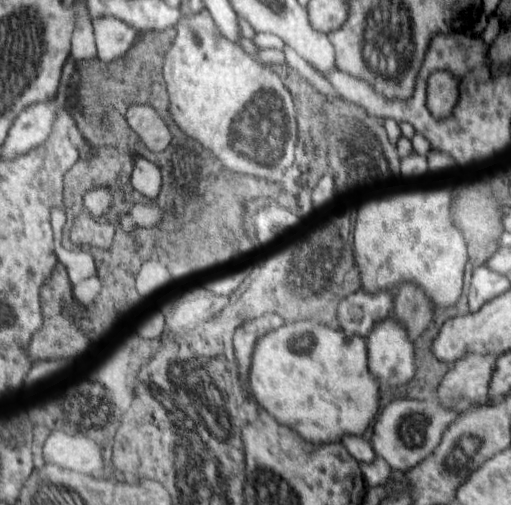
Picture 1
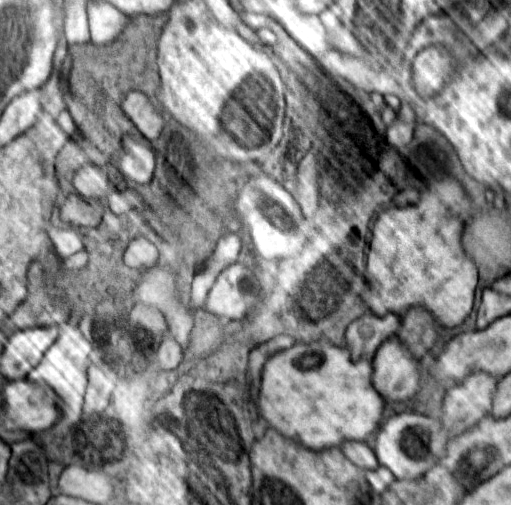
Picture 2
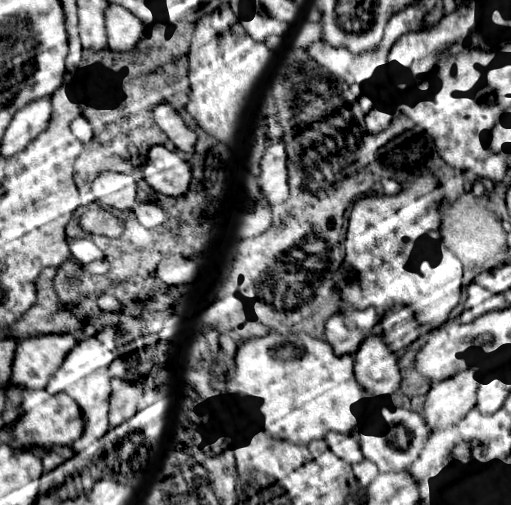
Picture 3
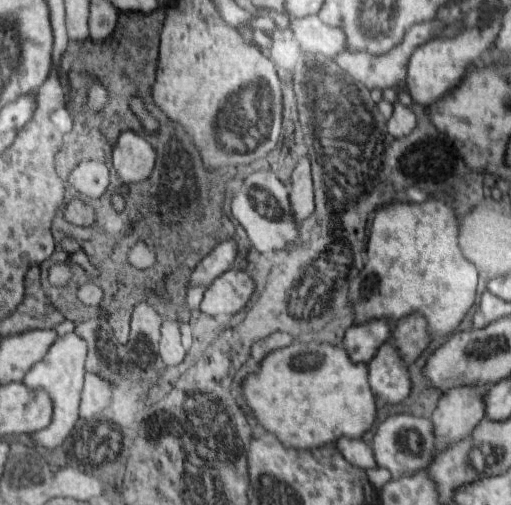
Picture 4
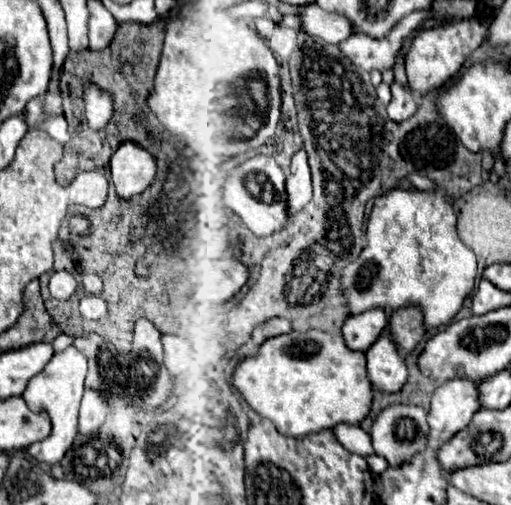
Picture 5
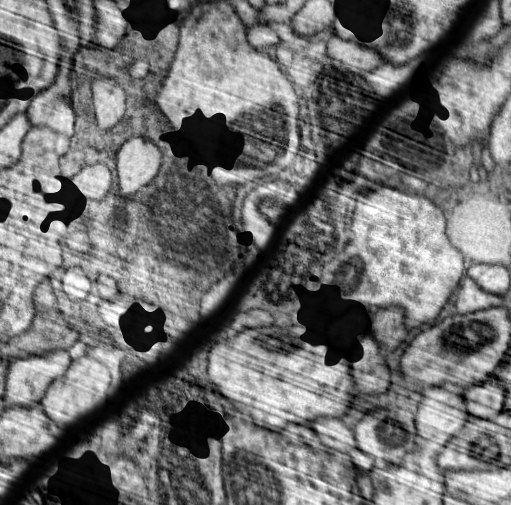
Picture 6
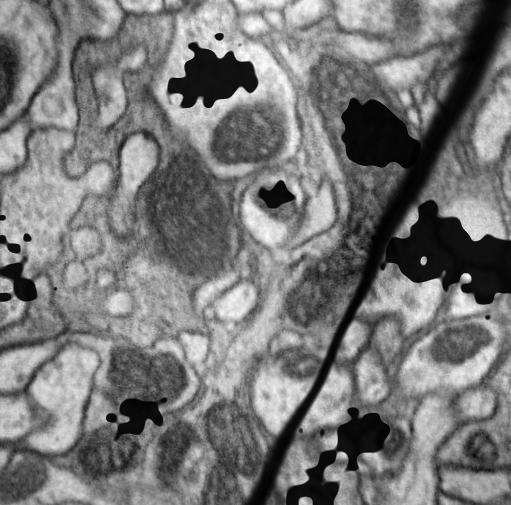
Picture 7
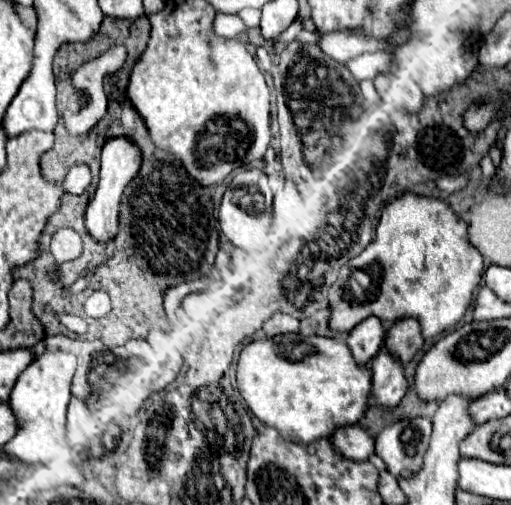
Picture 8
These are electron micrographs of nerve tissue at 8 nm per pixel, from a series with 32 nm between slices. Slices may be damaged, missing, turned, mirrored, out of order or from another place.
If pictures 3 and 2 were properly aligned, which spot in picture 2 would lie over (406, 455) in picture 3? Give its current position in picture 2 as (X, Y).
(420, 461)

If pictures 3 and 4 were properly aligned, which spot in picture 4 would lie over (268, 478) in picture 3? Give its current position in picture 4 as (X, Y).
(281, 483)

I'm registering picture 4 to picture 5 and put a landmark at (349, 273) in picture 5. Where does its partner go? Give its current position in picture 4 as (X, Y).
(350, 286)

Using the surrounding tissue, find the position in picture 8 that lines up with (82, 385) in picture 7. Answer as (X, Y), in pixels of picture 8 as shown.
(63, 389)

